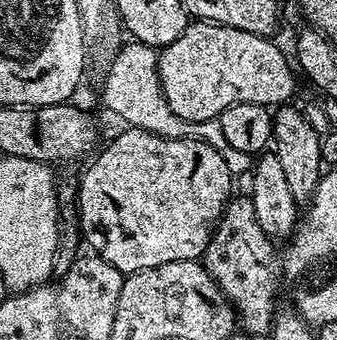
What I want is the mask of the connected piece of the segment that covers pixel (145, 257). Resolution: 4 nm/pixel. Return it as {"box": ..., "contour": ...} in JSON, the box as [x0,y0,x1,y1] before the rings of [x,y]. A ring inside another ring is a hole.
{"box":[76,127,232,275],"contour":[[[126,127],[123,133],[115,141],[110,141],[101,146],[100,152],[93,158],[94,162],[86,169],[86,174],[76,187],[76,200],[78,203],[78,217],[80,220],[80,233],[91,245],[93,252],[97,256],[104,258],[112,267],[116,267],[123,275],[129,275],[136,271],[144,271],[148,267],[160,267],[164,263],[173,261],[196,261],[205,254],[210,237],[214,234],[214,229],[218,222],[222,220],[222,212],[226,210],[226,203],[232,196],[230,182],[232,176],[227,163],[224,163],[222,153],[214,150],[207,142],[197,140],[193,137],[166,138],[158,134],[152,134],[147,130]]]}

